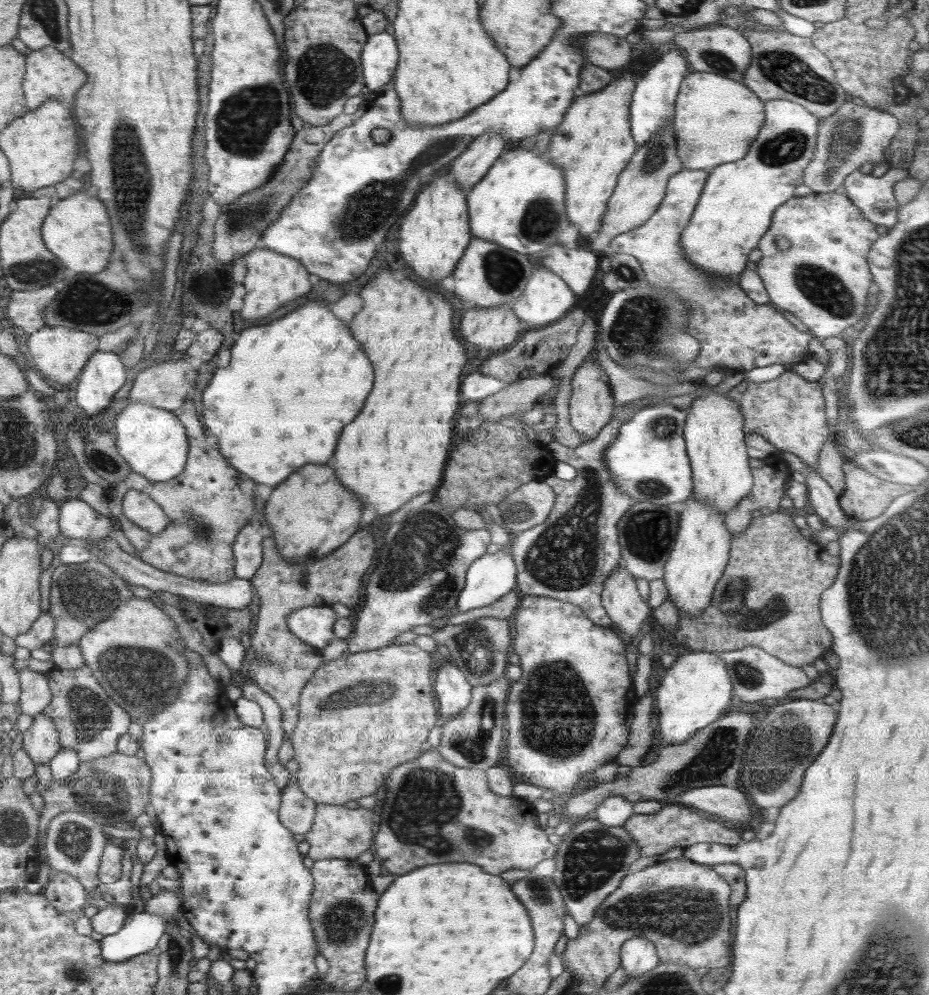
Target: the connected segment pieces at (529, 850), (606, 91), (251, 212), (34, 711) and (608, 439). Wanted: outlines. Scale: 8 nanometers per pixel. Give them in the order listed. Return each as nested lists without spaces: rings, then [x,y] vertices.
[[[430,749],[417,760],[398,764],[386,774],[386,795],[381,800],[380,830],[374,836],[372,850],[384,872],[406,874],[426,864],[442,862],[470,862],[484,872],[500,874],[510,868],[530,871],[546,858],[555,858],[557,846],[548,841],[548,832],[535,824],[539,814],[532,803],[515,797],[502,796],[488,788],[485,770],[460,768],[444,758],[436,749]]]
[[[626,69],[618,80],[612,80],[602,90],[577,97],[566,110],[560,125],[552,131],[546,156],[554,166],[562,168],[566,182],[565,214],[569,224],[578,228],[581,237],[599,232],[618,175],[639,147],[631,134],[630,103],[640,73]]]
[[[365,97],[360,108],[355,114],[338,115],[330,124],[322,126],[311,125],[310,128],[303,128],[296,132],[292,144],[289,146],[288,152],[284,156],[284,160],[272,172],[272,176],[260,186],[249,190],[238,201],[232,201],[231,204],[221,208],[221,216],[215,223],[214,228],[214,243],[212,251],[215,258],[223,264],[233,264],[234,259],[240,258],[257,247],[260,234],[266,231],[266,228],[278,219],[280,212],[288,206],[292,196],[302,188],[304,181],[308,181],[308,177],[312,175],[312,165],[316,163],[316,157],[320,151],[330,141],[330,138],[336,132],[344,129],[346,126],[356,122],[358,117],[362,116],[371,102]]]
[[[25,668],[19,671],[19,681],[21,696],[16,703],[18,711],[21,714],[36,717],[48,707],[53,698],[47,679],[44,673]]]
[[[630,401],[620,406],[620,410],[611,417],[596,438],[575,449],[555,440],[545,446],[552,451],[557,461],[575,467],[577,476],[570,481],[551,476],[544,481],[556,495],[552,512],[542,524],[516,534],[510,547],[510,554],[516,562],[516,580],[520,595],[547,596],[570,602],[582,608],[586,618],[602,627],[612,624],[601,602],[604,582],[618,566],[622,566],[616,524],[630,506],[636,503],[636,499],[626,495],[618,484],[613,482],[613,476],[604,463],[606,448],[616,440],[620,426],[636,413],[636,407],[628,409],[628,404]]]

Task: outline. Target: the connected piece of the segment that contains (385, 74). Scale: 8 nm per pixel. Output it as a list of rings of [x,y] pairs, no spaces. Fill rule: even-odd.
[[[386,31],[369,35],[361,54],[365,91],[382,92],[389,88],[398,59],[396,37]]]

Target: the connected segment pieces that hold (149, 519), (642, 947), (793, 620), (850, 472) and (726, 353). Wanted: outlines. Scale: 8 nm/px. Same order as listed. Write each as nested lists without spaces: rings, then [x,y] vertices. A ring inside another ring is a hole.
[[[132,490],[126,494],[123,503],[125,515],[134,525],[158,535],[170,524],[164,510],[158,506],[146,493]]]
[[[640,936],[630,938],[621,946],[619,967],[626,970],[629,978],[642,976],[646,972],[659,966],[659,959],[654,950],[654,944],[651,944],[647,938]]]
[[[766,511],[766,513],[762,514],[760,517],[752,518],[749,526],[743,532],[737,533],[736,536],[732,538],[729,561],[722,578],[714,588],[714,594],[712,594],[710,606],[704,608],[700,616],[696,616],[696,618],[688,618],[688,616],[684,616],[684,612],[680,612],[678,616],[677,630],[674,633],[674,637],[676,638],[677,643],[688,647],[692,651],[697,651],[699,649],[714,653],[730,652],[734,649],[741,649],[752,645],[762,648],[762,650],[767,653],[777,656],[777,658],[782,660],[782,662],[794,665],[795,667],[813,664],[816,658],[826,657],[832,647],[832,633],[830,633],[822,622],[818,603],[820,603],[820,595],[834,582],[839,566],[840,557],[838,555],[833,556],[832,554],[829,554],[824,545],[812,541],[812,539],[805,538],[802,535],[802,532],[800,532],[798,526],[794,524],[789,511]]]
[[[847,459],[842,464],[845,489],[839,495],[839,505],[848,517],[870,519],[880,516],[886,507],[906,490],[892,480],[881,479]]]
[[[684,168],[672,175],[666,187],[665,198],[658,209],[650,216],[650,219],[646,220],[641,226],[616,236],[609,245],[616,254],[630,254],[630,256],[634,256],[635,260],[638,260],[640,269],[645,275],[646,285],[672,292],[680,300],[684,300],[684,304],[688,306],[688,328],[686,328],[686,332],[690,332],[690,336],[694,336],[698,340],[700,350],[698,350],[698,356],[690,364],[670,367],[669,375],[678,378],[690,366],[698,366],[698,368],[704,368],[708,372],[712,368],[714,370],[722,368],[727,371],[749,371],[772,364],[786,365],[792,364],[792,362],[803,362],[809,356],[808,345],[815,338],[810,331],[802,332],[802,330],[795,328],[784,315],[776,311],[773,304],[756,304],[750,300],[750,297],[739,287],[738,280],[711,276],[709,272],[697,268],[684,255],[684,251],[680,247],[680,238],[682,232],[688,227],[690,219],[692,219],[708,175],[708,170]]]

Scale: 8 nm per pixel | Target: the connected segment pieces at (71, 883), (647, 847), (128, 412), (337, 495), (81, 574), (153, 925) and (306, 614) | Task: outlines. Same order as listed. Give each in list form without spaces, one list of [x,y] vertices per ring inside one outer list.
[[[64,872],[52,877],[43,895],[58,912],[75,913],[87,901],[87,892],[82,883]]]
[[[665,802],[662,810],[655,814],[634,814],[623,826],[628,836],[640,846],[640,856],[662,855],[674,846],[689,847],[698,842],[737,845],[741,842],[741,832],[726,828],[718,818],[711,818],[700,810]]]
[[[130,404],[114,421],[116,448],[128,462],[132,473],[145,477],[150,483],[168,483],[179,476],[188,460],[188,436],[175,412],[150,404]]]
[[[306,464],[282,482],[278,487],[274,487],[270,499],[265,505],[266,530],[274,538],[278,552],[284,560],[288,562],[302,562],[307,555],[314,558],[328,556],[338,550],[356,530],[358,530],[358,520],[362,516],[362,506],[360,502],[342,488],[342,484],[336,480],[334,470],[328,466],[316,466],[316,464]]]
[[[94,556],[85,563],[62,564],[52,572],[49,612],[54,620],[52,642],[60,646],[76,645],[85,636],[85,631],[93,630],[98,623],[108,619],[110,613],[132,599],[133,591],[127,582],[113,571],[109,565]]]
[[[143,910],[129,913],[117,933],[101,939],[102,954],[107,962],[122,962],[158,946],[166,931],[166,916]]]
[[[306,606],[290,612],[286,625],[300,640],[322,650],[334,638],[336,619],[331,606]]]

